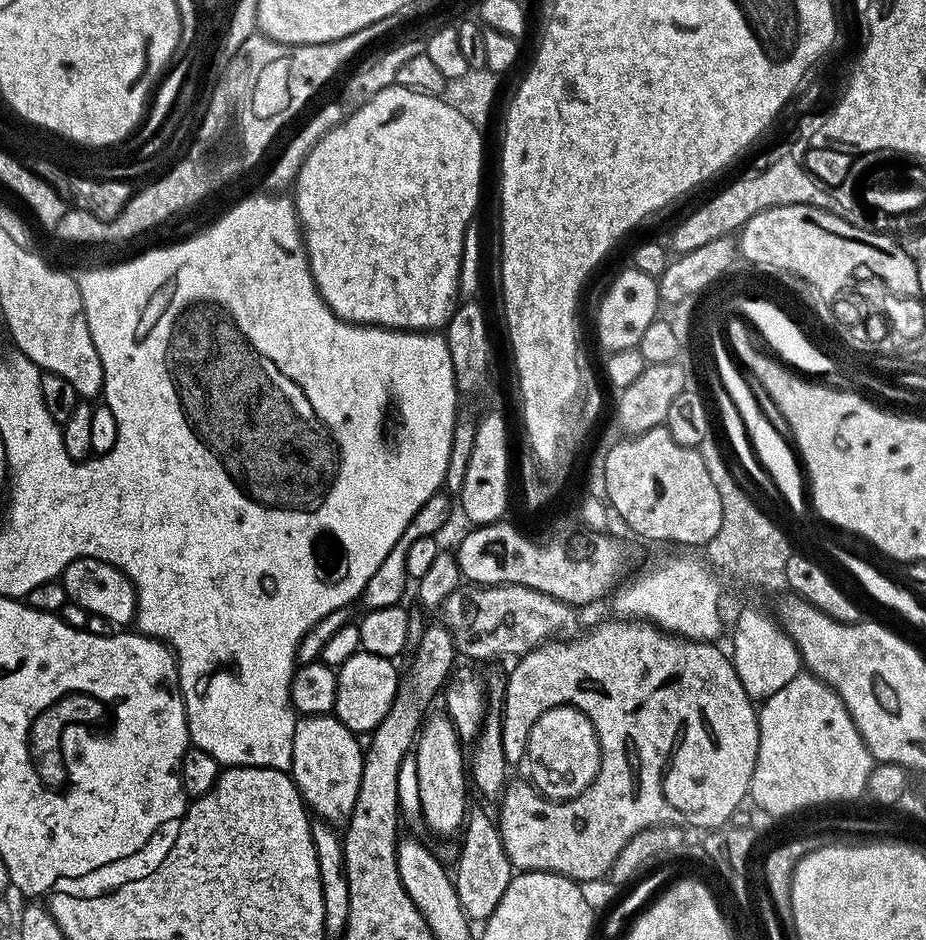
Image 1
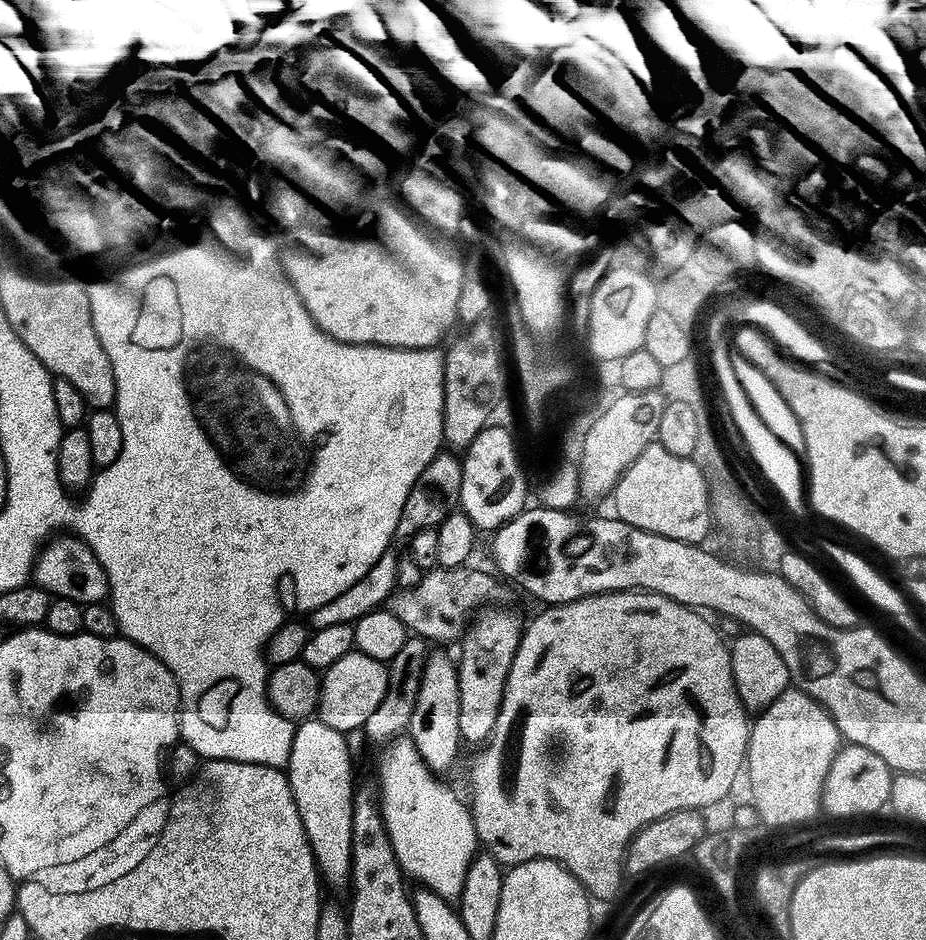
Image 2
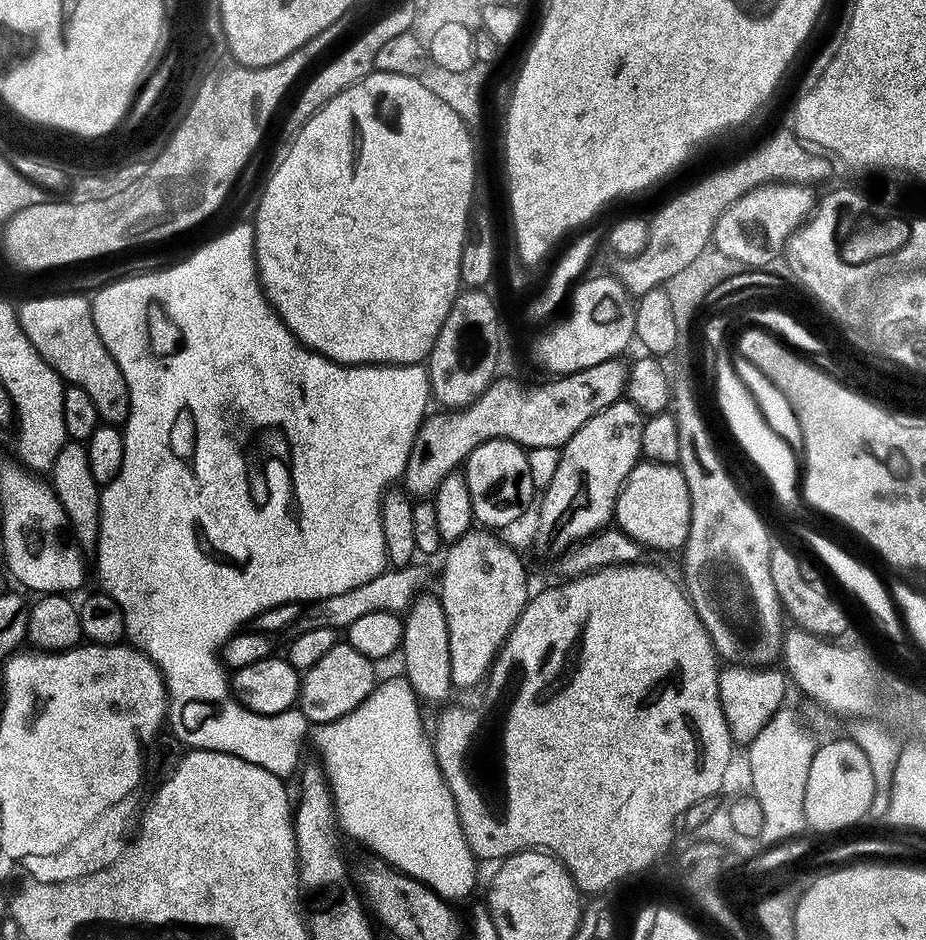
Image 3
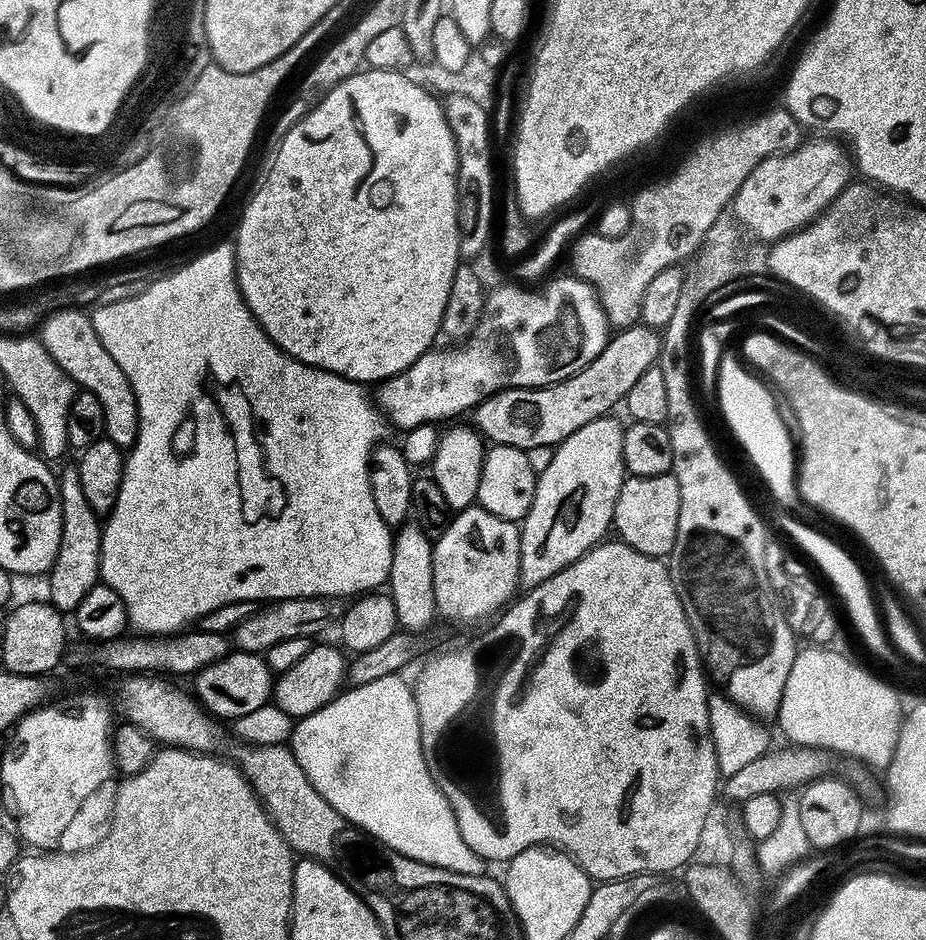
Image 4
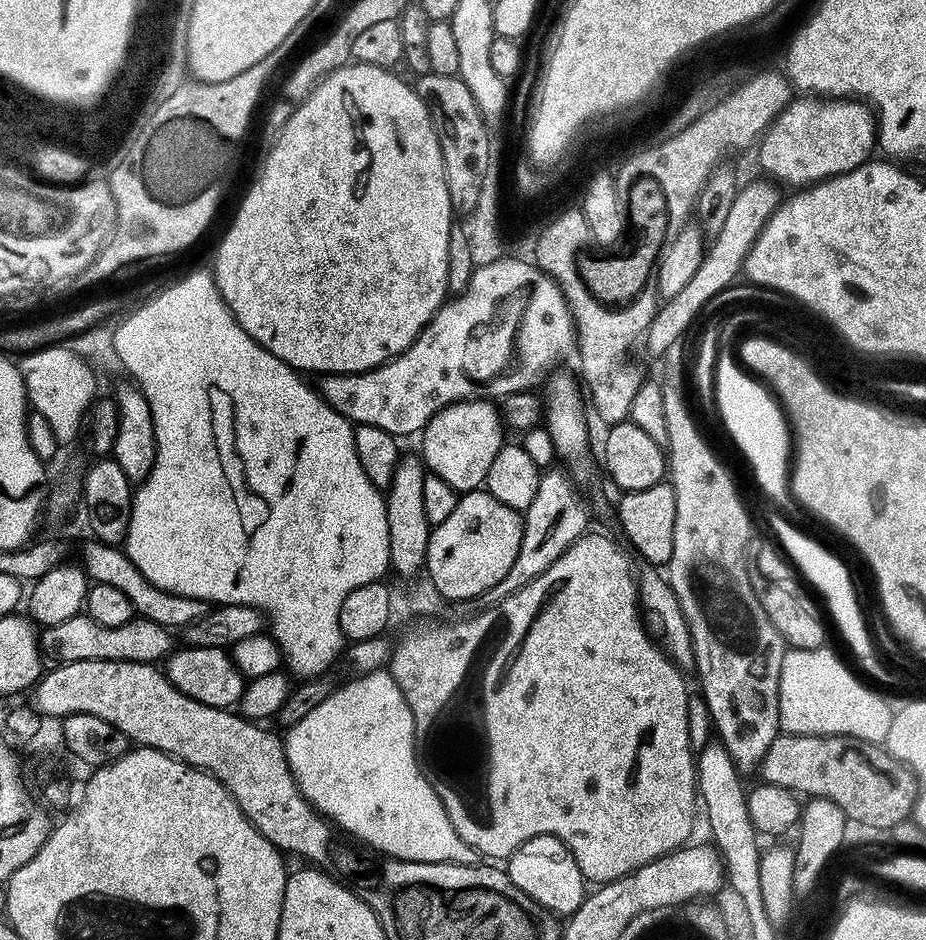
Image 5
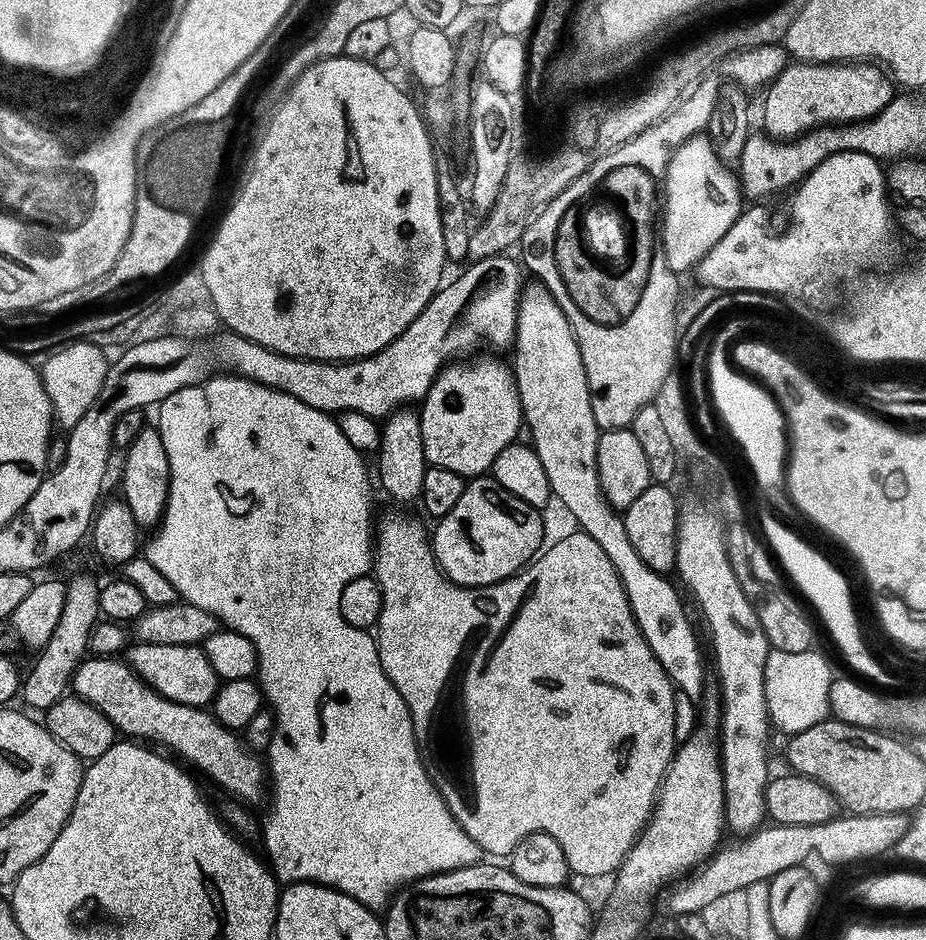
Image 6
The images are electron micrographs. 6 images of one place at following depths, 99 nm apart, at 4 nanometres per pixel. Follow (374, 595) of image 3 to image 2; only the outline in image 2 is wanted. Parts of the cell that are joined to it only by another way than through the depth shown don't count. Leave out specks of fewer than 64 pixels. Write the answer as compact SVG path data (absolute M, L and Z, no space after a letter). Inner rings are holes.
M437 566L425 571L421 575L418 586L410 590L397 590L388 597L387 611L392 612L394 618L403 622L411 635L419 636L424 641L432 644L434 642L436 646L444 646L440 644L448 644L451 640L459 641L469 627L477 609L487 605L491 601L488 599L496 592L495 578L472 567L442 568Z

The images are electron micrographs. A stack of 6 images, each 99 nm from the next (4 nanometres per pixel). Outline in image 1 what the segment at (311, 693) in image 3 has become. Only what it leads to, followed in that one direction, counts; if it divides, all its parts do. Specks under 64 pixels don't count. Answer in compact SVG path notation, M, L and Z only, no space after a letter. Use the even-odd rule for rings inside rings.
M363 650L355 652L346 662L339 665L336 672L336 703L334 715L344 723L351 732L357 734L371 734L390 714L394 704L396 691L399 688L401 673L387 656L370 654Z

